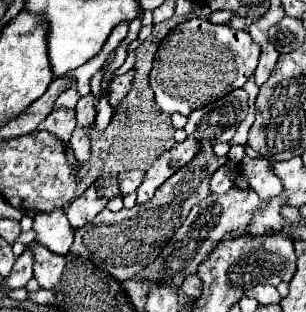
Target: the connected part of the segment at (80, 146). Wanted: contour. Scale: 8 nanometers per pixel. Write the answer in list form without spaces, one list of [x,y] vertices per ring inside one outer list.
[[[76,128],[72,132],[72,138],[70,138],[70,146],[74,148],[74,154],[76,154],[76,160],[80,164],[86,164],[88,162],[88,156],[90,156],[90,132],[88,128]]]

